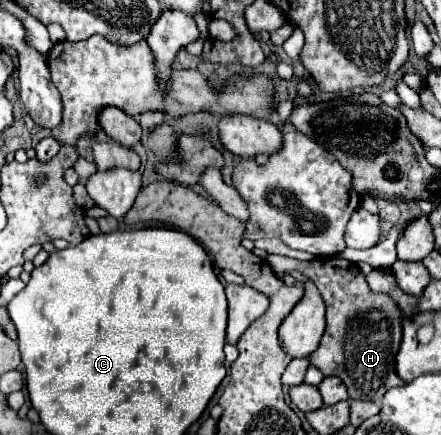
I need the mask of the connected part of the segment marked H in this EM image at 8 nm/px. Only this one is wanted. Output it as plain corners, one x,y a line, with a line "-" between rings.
267,256
267,262
281,274
285,274
285,270
301,270
319,288
327,306
327,328
319,348
309,356
309,362
323,370
323,374
331,370
331,374
339,376
351,400
371,400
379,404
389,388
405,384
395,372
395,356
401,344
401,310
391,296
373,292
367,286
357,264
339,256
315,258
311,262

